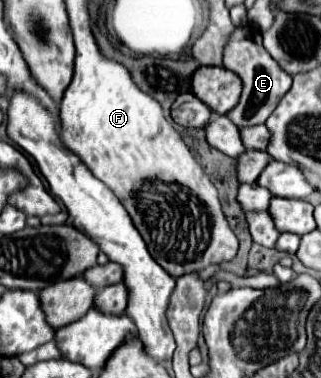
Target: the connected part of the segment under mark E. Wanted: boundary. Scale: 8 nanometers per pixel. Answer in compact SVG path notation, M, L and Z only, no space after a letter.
M251 25L235 27L235 31L229 35L229 41L225 43L225 51L223 51L223 65L243 79L243 95L237 107L227 113L227 117L239 129L265 123L267 117L277 107L277 103L281 101L281 97L291 89L291 75L287 75L279 67L279 63L265 51L261 43L261 33L257 33Z

